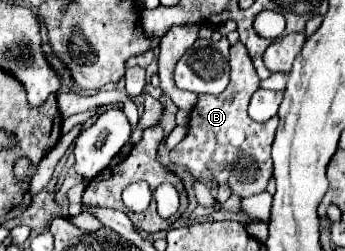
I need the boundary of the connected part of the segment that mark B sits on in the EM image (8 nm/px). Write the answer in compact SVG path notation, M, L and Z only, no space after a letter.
M237 42L235 46L231 46L231 60L229 60L231 72L229 72L229 86L225 88L225 92L213 96L213 94L201 94L195 108L191 110L189 116L189 126L187 126L187 136L169 152L169 160L173 164L185 166L197 180L207 180L207 182L215 182L215 184L227 184L231 188L231 194L235 196L253 196L259 194L267 188L269 178L273 176L273 162L269 156L269 148L273 144L273 132L277 130L279 124L279 116L273 116L271 120L259 124L253 122L247 114L247 106L249 106L249 96L253 96L255 90L259 90L259 76L255 72L255 66L247 54L247 48Z

